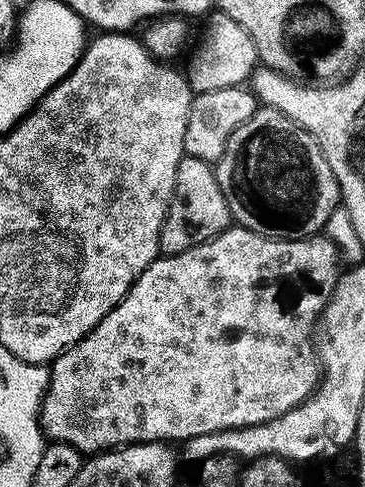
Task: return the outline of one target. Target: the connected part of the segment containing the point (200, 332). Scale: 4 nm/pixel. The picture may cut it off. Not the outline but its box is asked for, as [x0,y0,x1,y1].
[41,226,343,454]

